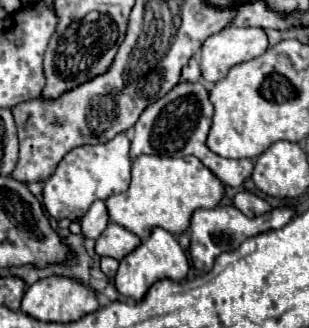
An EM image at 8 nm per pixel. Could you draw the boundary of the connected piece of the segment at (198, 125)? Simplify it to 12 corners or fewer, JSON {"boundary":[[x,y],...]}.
{"boundary":[[180,81],[142,111],[130,159],[194,155],[242,187],[252,159],[206,147],[214,105],[206,87]]}

